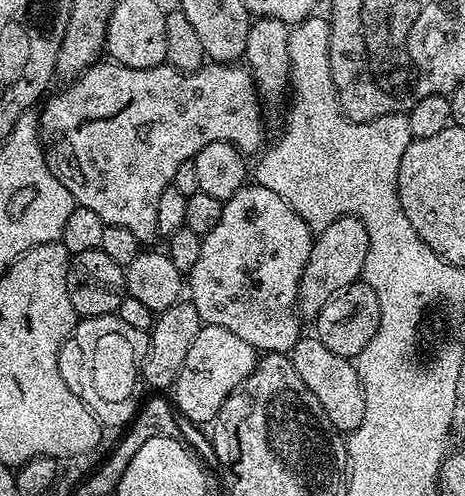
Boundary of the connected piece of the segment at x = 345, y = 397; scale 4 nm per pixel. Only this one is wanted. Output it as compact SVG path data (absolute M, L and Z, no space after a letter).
M313 334L300 335L289 355L297 374L301 374L301 382L305 382L309 390L313 390L317 402L321 402L329 422L333 422L338 432L349 434L357 430L357 426L361 426L361 418L365 418L365 394L361 390L354 363L346 356L333 354L333 350L326 348L325 342L321 342Z

